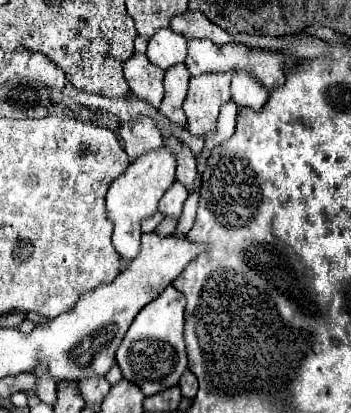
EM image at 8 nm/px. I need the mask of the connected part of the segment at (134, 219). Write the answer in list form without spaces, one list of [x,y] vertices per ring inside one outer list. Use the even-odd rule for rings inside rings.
[[[161,146],[153,152],[147,152],[145,156],[139,156],[135,162],[129,164],[125,174],[113,180],[107,192],[107,216],[113,220],[113,246],[121,254],[123,260],[133,260],[139,252],[139,240],[141,240],[141,220],[149,218],[157,212],[157,204],[161,196],[167,192],[167,188],[175,182],[175,166],[177,160],[173,160],[173,152],[167,146]]]

